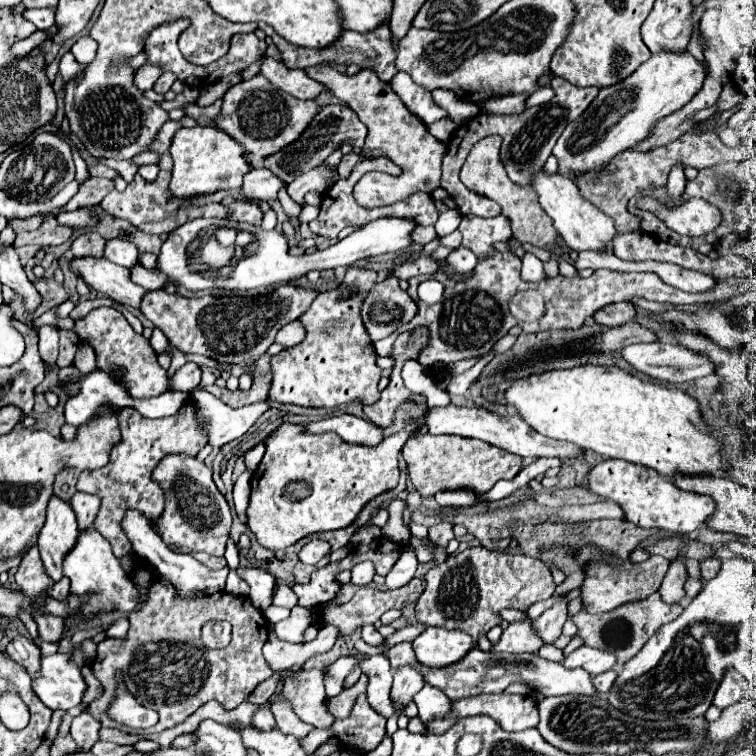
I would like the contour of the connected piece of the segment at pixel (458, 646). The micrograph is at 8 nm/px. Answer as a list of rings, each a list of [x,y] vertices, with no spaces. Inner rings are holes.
[[[428,628],[412,644],[418,662],[428,668],[446,668],[448,664],[456,664],[456,660],[462,660],[478,646],[468,634],[444,628]]]

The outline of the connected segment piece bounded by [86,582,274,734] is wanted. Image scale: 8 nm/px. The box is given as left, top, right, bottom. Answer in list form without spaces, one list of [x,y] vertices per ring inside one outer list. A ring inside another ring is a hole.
[[[158,582],[150,590],[150,600],[138,612],[132,611],[128,620],[127,636],[122,640],[102,640],[90,666],[94,676],[104,684],[104,696],[86,710],[98,718],[102,726],[118,728],[106,714],[108,700],[116,696],[116,672],[122,672],[128,692],[132,692],[140,704],[154,708],[160,716],[158,724],[144,734],[174,728],[210,700],[220,702],[226,710],[234,710],[246,702],[262,680],[274,674],[262,656],[262,646],[268,638],[268,620],[246,596],[216,592],[212,596],[180,600],[172,584]],[[210,620],[226,620],[232,626],[232,642],[222,650],[204,648],[200,640],[200,630]],[[176,662],[178,668],[170,668]]]

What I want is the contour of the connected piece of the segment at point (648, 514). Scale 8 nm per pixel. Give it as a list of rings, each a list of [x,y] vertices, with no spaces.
[[[604,460],[590,472],[590,492],[602,496],[604,500],[616,502],[624,510],[624,518],[640,528],[658,528],[670,534],[688,534],[698,530],[708,516],[716,510],[710,496],[700,496],[676,488],[676,484],[656,470],[644,468],[640,464],[624,460]]]

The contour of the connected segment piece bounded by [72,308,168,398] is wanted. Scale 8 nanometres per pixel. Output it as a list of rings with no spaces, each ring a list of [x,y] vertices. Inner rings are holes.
[[[96,308],[88,316],[78,320],[72,330],[78,334],[78,342],[86,342],[94,348],[98,370],[114,374],[114,376],[118,372],[120,382],[124,384],[126,392],[132,398],[160,396],[168,388],[168,374],[158,364],[150,342],[142,334],[136,334],[118,310],[114,310],[114,308]]]

